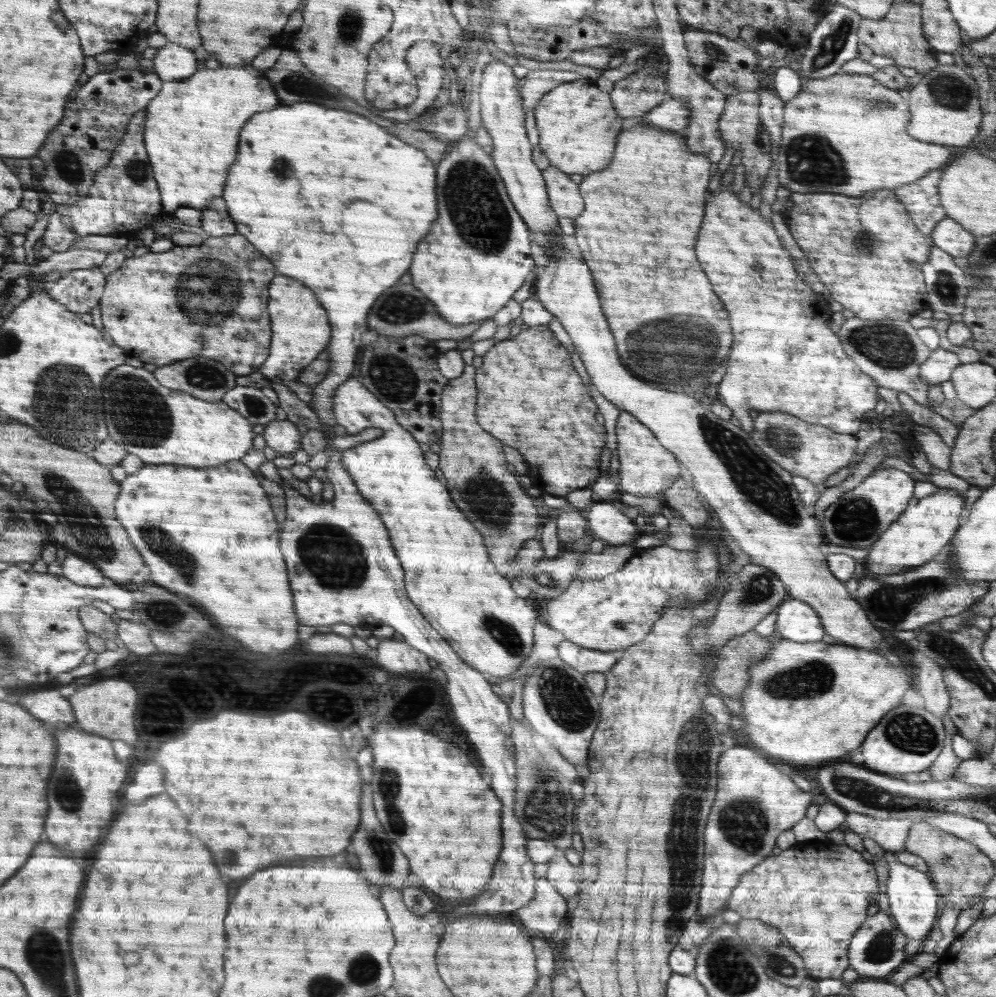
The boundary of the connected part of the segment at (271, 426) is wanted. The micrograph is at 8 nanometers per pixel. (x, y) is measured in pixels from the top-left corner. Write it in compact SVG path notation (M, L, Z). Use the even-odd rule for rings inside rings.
M282 415L264 426L261 433L266 440L266 444L270 446L277 454L292 454L300 449L300 434L296 430L296 426L288 418Z

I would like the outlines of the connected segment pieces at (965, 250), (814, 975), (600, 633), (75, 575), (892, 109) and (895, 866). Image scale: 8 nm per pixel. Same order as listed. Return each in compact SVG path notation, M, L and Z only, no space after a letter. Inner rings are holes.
M949 217L942 219L930 236L934 245L956 258L970 256L970 251L977 246L976 237Z
M812 846L802 850L788 848L778 856L770 856L770 860L758 866L760 872L754 868L754 872L742 875L742 884L739 882L734 887L726 904L742 918L758 918L764 924L782 928L782 932L790 936L790 948L800 954L805 971L812 979L841 979L842 972L850 967L850 940L864 922L866 908L878 900L880 894L874 866L860 856L861 852L848 846L824 850Z
M670 546L646 548L614 574L598 580L573 580L564 594L549 599L545 621L584 648L608 652L632 647L645 639L668 604L684 608L706 600L716 588L718 570L714 546L702 546L696 552L678 552Z
M69 553L62 566L64 576L73 580L76 584L100 588L110 582L100 567L92 564L92 561L76 556L76 554Z
M841 71L828 75L823 79L809 78L806 80L806 83L801 83L798 96L784 103L784 124L782 125L782 137L780 137L778 174L776 174L780 186L789 189L792 193L816 194L826 191L850 197L862 197L868 191L882 189L894 190L896 187L914 183L915 180L921 179L922 176L930 174L930 171L942 169L950 162L953 157L953 152L950 151L948 147L936 143L927 143L918 140L917 137L910 136L909 120L913 118L913 114L909 110L909 101L900 95L900 91L894 90L893 88L886 88L886 86L878 84L876 80L873 75L845 73Z
M886 849L884 853L888 864L888 880L885 893L888 895L888 906L893 919L910 940L921 940L930 932L936 916L938 916L938 893L934 882L921 870L902 863L897 859L896 851Z

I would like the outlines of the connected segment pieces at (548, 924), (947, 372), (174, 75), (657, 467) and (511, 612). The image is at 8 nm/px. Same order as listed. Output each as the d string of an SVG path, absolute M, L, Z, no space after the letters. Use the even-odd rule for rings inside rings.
M544 877L537 878L537 896L521 910L514 912L511 917L525 924L533 933L550 938L552 933L563 925L560 922L564 920L564 914L570 912L566 906L574 902L564 898L556 892L551 882Z
M942 347L932 351L932 356L920 365L920 380L924 380L928 387L953 378L954 370L961 366L958 355Z
M168 42L164 47L157 49L153 61L156 73L165 82L189 79L198 72L198 69L204 67L194 50L173 42Z
M621 411L615 425L619 457L619 491L620 493L629 492L636 496L655 496L663 498L666 491L673 486L674 480L677 480L680 474L680 462L673 452L670 452L656 434L645 424L626 411Z
M349 377L344 384L336 387L333 406L338 426L342 426L350 436L366 428L382 430L380 438L343 451L342 464L350 468L350 476L354 476L358 492L362 492L362 496L366 496L366 500L370 500L370 504L374 504L374 508L382 512L382 520L386 520L388 538L404 568L408 598L418 606L418 610L440 636L448 641L458 657L472 668L501 679L514 678L529 668L527 660L534 647L536 612L524 602L524 598L518 598L514 594L508 579L496 572L494 564L488 560L482 538L472 528L474 520L470 520L466 512L462 514L462 508L456 508L458 500L454 500L454 492L450 492L450 484L446 484L446 490L446 486L438 482L434 470L426 466L424 454L418 442L410 436L409 430L398 426L394 412L390 412L372 392L368 392L368 389L358 382L358 378Z

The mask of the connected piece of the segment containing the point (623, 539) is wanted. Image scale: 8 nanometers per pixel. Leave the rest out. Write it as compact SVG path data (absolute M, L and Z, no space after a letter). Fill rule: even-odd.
M610 501L591 504L585 510L584 518L587 520L589 533L614 546L634 544L634 540L638 540L638 536L648 530L638 527L638 520L634 519L634 516L626 516L626 512L618 508L618 504L612 504Z

